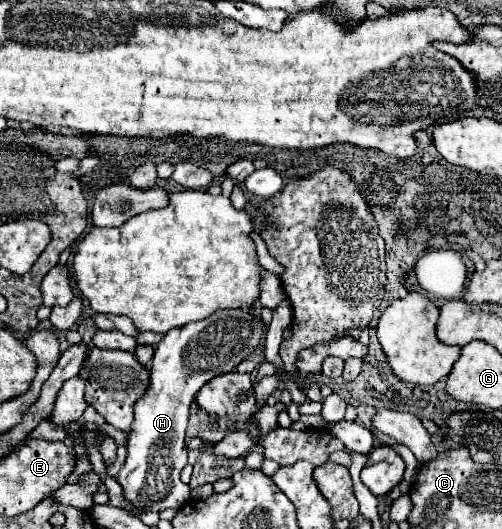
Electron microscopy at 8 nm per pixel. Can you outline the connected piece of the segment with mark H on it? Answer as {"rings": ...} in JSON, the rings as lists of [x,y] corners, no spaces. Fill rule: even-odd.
{"rings":[[[225,309],[215,311],[197,323],[187,323],[187,327],[177,327],[167,331],[161,343],[155,347],[155,357],[149,363],[151,369],[151,385],[139,403],[135,403],[135,423],[129,431],[127,441],[127,459],[117,475],[119,485],[123,487],[123,495],[139,509],[163,511],[167,507],[179,509],[189,501],[189,487],[179,481],[181,469],[187,465],[187,447],[185,447],[185,429],[189,419],[189,405],[193,403],[197,391],[213,377],[233,371],[243,359],[247,359],[265,337],[267,327],[261,317],[255,317],[249,309]]]}

